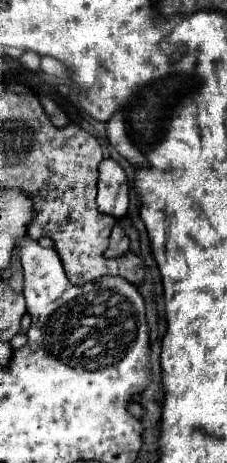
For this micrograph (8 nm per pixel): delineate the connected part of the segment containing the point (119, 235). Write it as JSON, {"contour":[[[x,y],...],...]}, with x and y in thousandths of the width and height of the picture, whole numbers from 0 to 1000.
{"contour":[[[507,490],[489,499],[489,521],[480,521],[480,538],[463,542],[463,555],[489,559],[489,555],[533,555],[551,551],[551,542],[568,538],[568,516],[551,512],[542,495],[533,490]]]}

